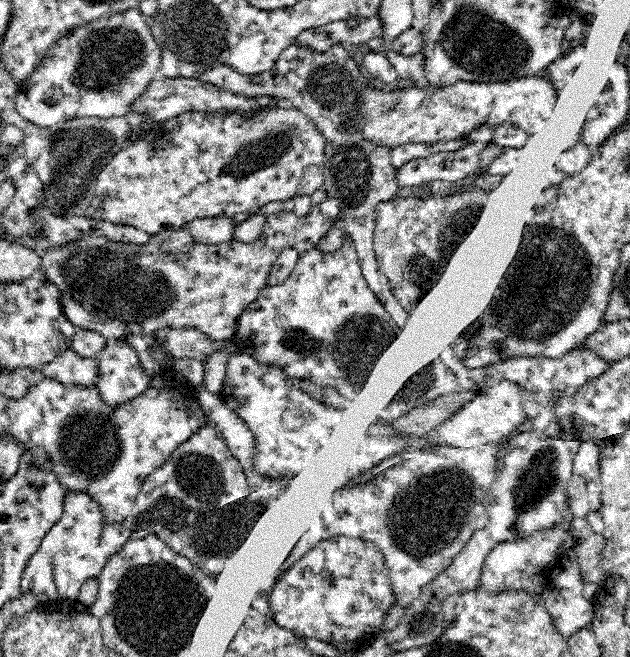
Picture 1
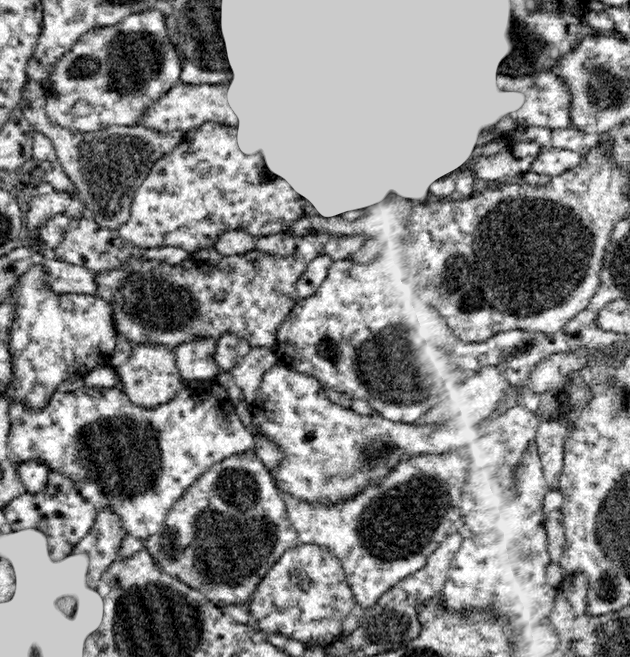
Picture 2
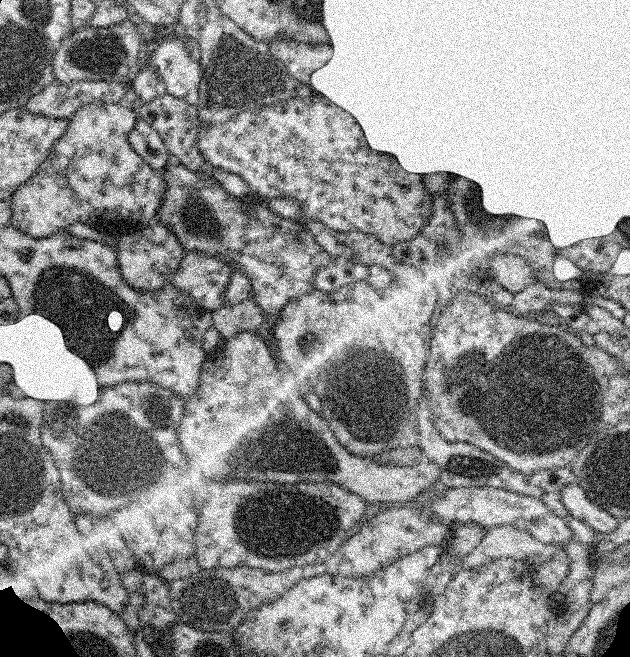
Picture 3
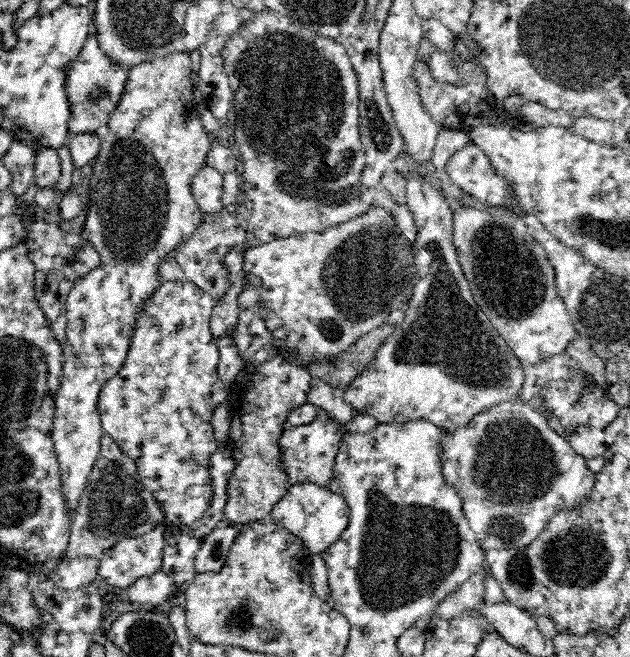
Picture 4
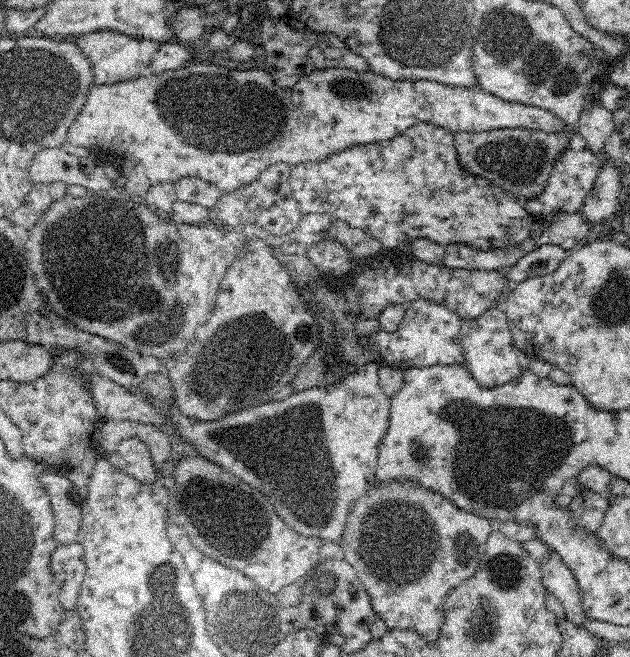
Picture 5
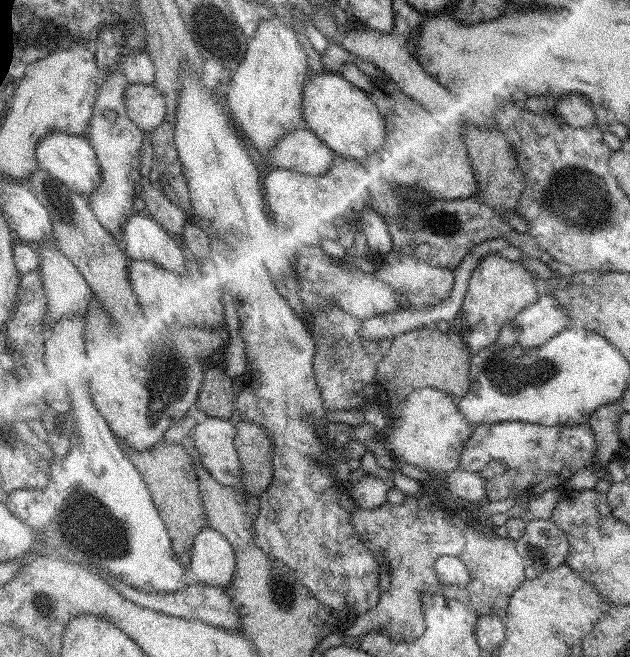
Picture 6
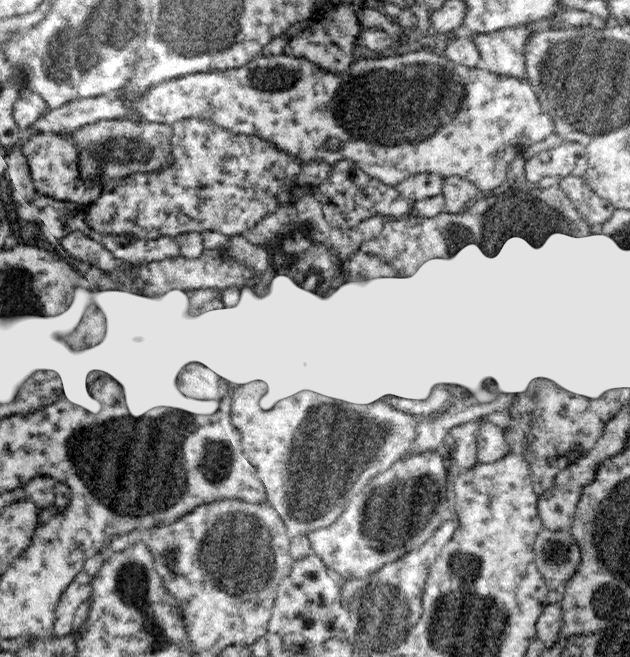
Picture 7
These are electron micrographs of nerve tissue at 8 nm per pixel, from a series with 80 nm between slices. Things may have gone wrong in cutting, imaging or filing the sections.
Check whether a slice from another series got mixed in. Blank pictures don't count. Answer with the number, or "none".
6

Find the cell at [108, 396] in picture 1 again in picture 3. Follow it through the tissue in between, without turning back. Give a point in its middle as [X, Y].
[149, 259]

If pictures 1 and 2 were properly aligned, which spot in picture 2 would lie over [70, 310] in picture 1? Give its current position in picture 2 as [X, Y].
[109, 326]

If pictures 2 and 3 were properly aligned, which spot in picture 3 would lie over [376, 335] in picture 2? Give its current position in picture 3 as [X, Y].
[369, 355]

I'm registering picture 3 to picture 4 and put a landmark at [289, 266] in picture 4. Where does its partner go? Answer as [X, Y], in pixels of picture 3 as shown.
[401, 319]

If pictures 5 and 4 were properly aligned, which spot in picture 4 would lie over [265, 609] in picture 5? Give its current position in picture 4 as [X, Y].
[591, 329]

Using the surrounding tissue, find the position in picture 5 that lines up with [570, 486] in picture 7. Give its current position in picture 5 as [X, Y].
[52, 496]

